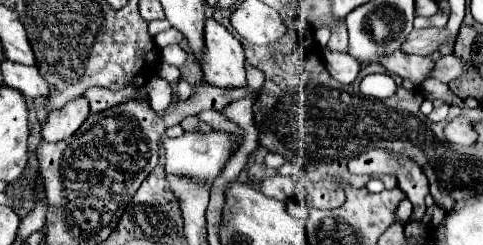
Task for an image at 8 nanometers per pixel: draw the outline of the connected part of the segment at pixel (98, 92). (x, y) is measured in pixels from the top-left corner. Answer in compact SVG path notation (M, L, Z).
M145 86L141 88L123 88L119 92L113 92L113 90L107 90L107 88L89 88L89 92L85 92L85 98L89 102L89 108L91 112L101 112L105 108L111 108L111 106L117 106L125 100L131 100L135 94L145 94Z

